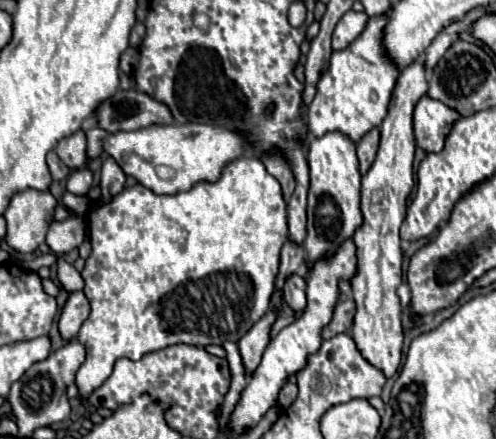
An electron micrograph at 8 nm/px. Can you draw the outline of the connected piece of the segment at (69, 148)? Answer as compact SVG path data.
M78 130L72 136L62 138L56 146L56 154L70 170L82 168L86 164L86 136L84 136L84 132Z

